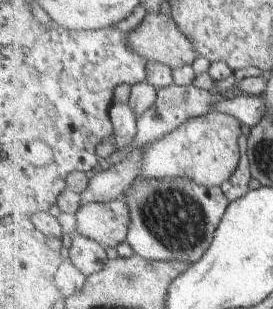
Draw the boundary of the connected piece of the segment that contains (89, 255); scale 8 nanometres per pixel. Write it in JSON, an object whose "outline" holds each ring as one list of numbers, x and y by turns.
{"outline":[[79,233,72,239,69,259,86,277,105,269,110,260,104,246]]}

